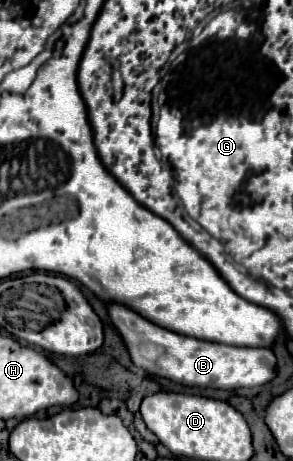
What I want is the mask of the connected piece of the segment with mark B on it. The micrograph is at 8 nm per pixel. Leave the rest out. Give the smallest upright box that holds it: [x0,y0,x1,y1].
[108,304,276,390]

